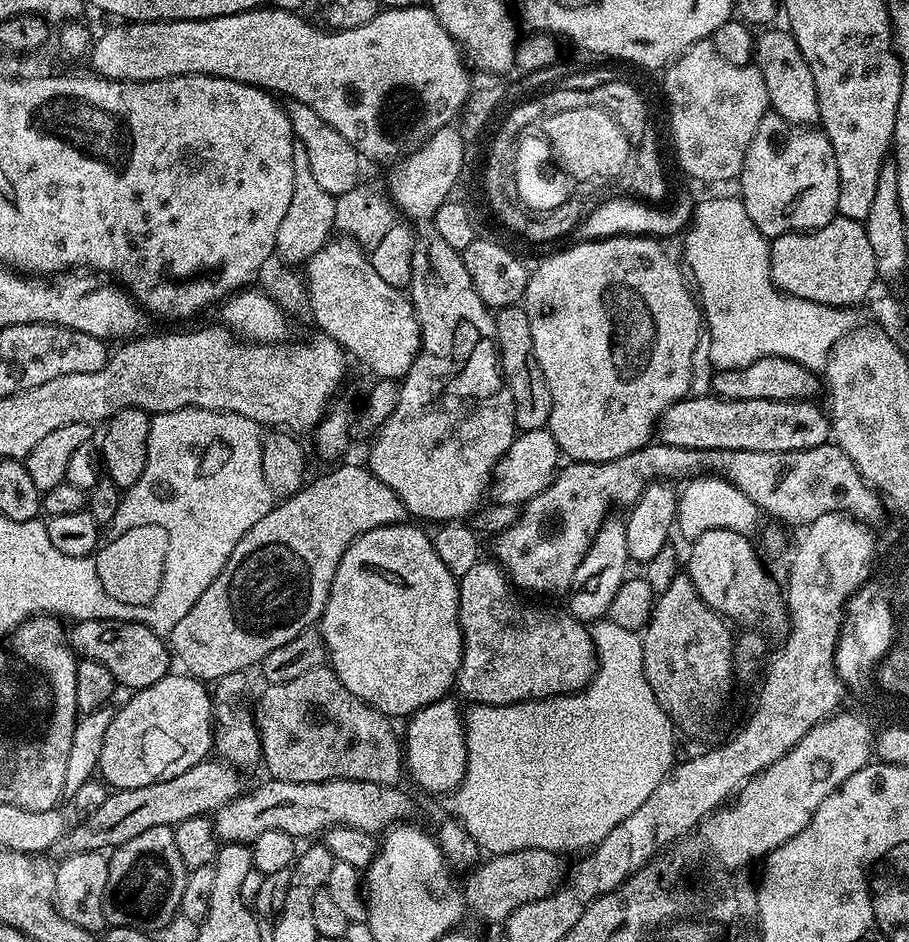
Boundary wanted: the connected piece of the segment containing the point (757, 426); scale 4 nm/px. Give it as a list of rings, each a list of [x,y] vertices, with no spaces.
[[[692,394],[660,415],[658,440],[679,448],[721,448],[731,452],[804,451],[829,443],[830,417],[812,400],[722,400],[711,394]]]

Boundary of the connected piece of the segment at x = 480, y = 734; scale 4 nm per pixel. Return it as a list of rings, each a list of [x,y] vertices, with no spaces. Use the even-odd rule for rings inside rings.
[[[607,618],[595,621],[590,628],[592,640],[596,643],[596,675],[589,679],[585,688],[579,692],[570,692],[566,696],[550,696],[547,700],[523,700],[521,704],[472,704],[467,709],[463,717],[464,741],[468,751],[468,765],[464,781],[456,787],[455,792],[451,793],[452,800],[451,815],[460,823],[466,826],[466,830],[475,838],[481,849],[488,854],[499,854],[501,852],[517,852],[527,848],[537,848],[538,850],[550,850],[567,854],[567,852],[583,853],[585,850],[591,850],[597,844],[601,844],[654,790],[658,790],[658,785],[662,778],[666,778],[677,763],[676,756],[676,732],[674,721],[666,710],[654,698],[654,690],[650,690],[650,682],[646,682],[646,670],[642,666],[642,636],[640,632],[631,632],[622,630]]]

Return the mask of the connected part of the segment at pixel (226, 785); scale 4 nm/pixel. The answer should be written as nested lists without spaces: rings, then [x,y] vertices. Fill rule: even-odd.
[[[209,758],[190,766],[190,770],[174,778],[159,780],[150,786],[109,791],[106,802],[102,802],[98,810],[87,813],[81,819],[84,821],[80,826],[73,825],[67,835],[52,847],[51,855],[63,858],[83,852],[104,852],[130,842],[130,838],[138,838],[138,834],[145,830],[154,830],[154,826],[172,828],[186,818],[215,812],[245,791],[246,785],[240,776],[243,776],[241,769],[234,768],[219,758]]]

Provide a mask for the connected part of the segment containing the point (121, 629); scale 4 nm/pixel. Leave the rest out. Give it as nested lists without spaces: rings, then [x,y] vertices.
[[[77,620],[70,628],[70,643],[77,657],[102,662],[106,670],[110,670],[117,685],[128,687],[128,690],[139,690],[146,686],[154,686],[163,676],[169,675],[168,660],[170,664],[170,648],[162,639],[161,633],[153,632],[144,624],[121,622],[118,620]]]

